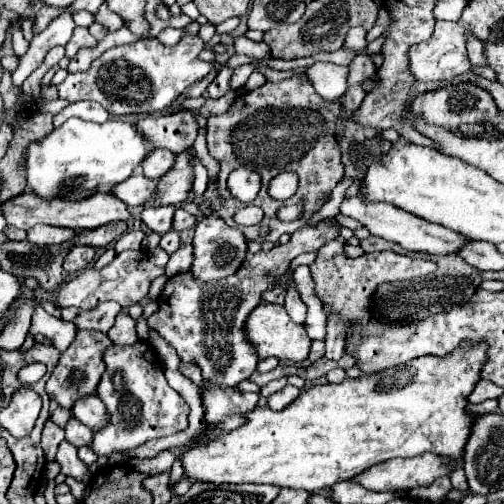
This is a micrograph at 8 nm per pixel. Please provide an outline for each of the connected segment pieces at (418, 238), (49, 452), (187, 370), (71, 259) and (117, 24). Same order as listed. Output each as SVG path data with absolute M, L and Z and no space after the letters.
M354 195L354 197L346 197L340 205L340 213L346 217L352 217L356 221L360 221L372 235L384 237L388 241L400 243L404 249L408 251L426 251L426 253L436 253L436 255L446 255L452 251L458 251L464 243L466 237L460 233L454 233L442 225L436 223L428 223L426 219L414 217L412 213L394 207L394 205L386 205L386 203L366 203L364 197Z
M48 421L42 431L42 449L44 449L48 461L54 459L54 453L56 453L62 439L64 439L64 429L60 429L52 421Z
M180 363L180 373L184 375L184 377L188 377L198 389L202 389L202 377L200 377L200 369L196 367L196 365L184 365L184 363Z
M76 245L76 247L68 253L68 257L66 257L66 261L64 261L64 269L66 269L68 273L78 273L78 271L86 269L86 267L94 261L94 255L96 255L96 249L94 249L94 247Z
M102 5L98 9L98 13L96 13L96 23L100 23L102 27L106 27L108 31L114 31L114 29L120 29L124 21L114 11L110 11L106 5Z

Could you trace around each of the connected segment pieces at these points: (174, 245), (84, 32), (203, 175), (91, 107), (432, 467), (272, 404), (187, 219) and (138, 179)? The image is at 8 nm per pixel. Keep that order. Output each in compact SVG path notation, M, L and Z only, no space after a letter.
M174 229L168 231L168 233L162 237L160 247L162 247L164 251L168 251L168 253L174 253L174 251L180 247L180 237L178 237L178 233L176 233Z
M76 27L72 39L66 43L66 59L74 59L80 49L94 45L98 45L98 41L90 35L90 31L86 27Z
M196 163L196 165L194 165L194 173L196 173L196 181L194 181L194 195L196 195L196 197L200 197L200 195L206 191L206 187L208 187L208 173L206 173L206 169L204 169L204 165L202 165L202 163Z
M78 101L78 103L70 103L54 117L54 127L60 127L70 117L78 117L78 119L92 121L92 123L104 123L108 121L110 113L106 113L106 109L102 109L102 105L94 101Z
M424 453L414 459L394 459L382 465L374 465L374 469L354 477L354 483L368 491L398 491L430 485L442 475L450 475L450 469L444 467L442 457Z
M288 385L286 389L282 389L282 391L276 392L276 395L268 397L267 405L271 409L279 411L292 403L300 394L300 389L292 387L292 385Z
M182 207L176 209L176 213L174 213L174 229L176 231L184 231L184 229L190 229L194 225L196 225L196 217L194 215L190 215Z
M134 173L132 177L116 185L112 193L128 205L132 215L140 215L142 209L146 207L146 201L154 197L154 181L150 181L148 177L142 177L142 173Z

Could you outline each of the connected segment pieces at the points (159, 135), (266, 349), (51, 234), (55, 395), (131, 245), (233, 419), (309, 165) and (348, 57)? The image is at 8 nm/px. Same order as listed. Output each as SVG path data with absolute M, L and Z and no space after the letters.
M180 109L172 115L140 119L138 129L146 133L146 137L154 147L170 149L172 153L182 153L190 149L198 135L198 123L194 111L188 109Z
M262 303L258 305L258 309L254 309L254 313L250 313L248 321L246 321L246 333L250 343L256 345L258 349L258 357L278 357L278 359L290 359L290 361L304 361L308 357L310 351L310 337L306 335L304 325L294 323L284 305L274 305L274 303Z
M36 225L28 231L28 241L46 241L46 245L62 243L74 237L74 229L62 229L52 225Z
M78 329L78 335L74 339L74 343L62 353L58 365L54 367L50 379L46 381L46 393L64 409L72 409L74 401L78 401L78 397L86 397L86 395L96 395L96 387L98 381L102 377L102 373L106 371L106 363L102 361L102 353L114 345L106 333L100 331L82 331Z
M132 230L124 233L114 245L116 253L121 253L122 251L132 249L138 250L141 248L141 242L145 234L140 230Z
M204 383L204 409L206 421L218 425L224 431L234 431L246 423L246 413L256 407L256 393L240 393L238 389L218 389L210 383Z
M304 73L278 83L266 83L254 91L242 91L226 113L208 119L208 151L220 163L218 195L222 197L222 205L220 209L216 209L216 213L228 225L238 227L248 241L256 241L256 227L246 229L232 219L234 213L242 207L242 203L236 203L228 195L226 179L230 171L238 167L248 167L258 171L262 175L264 185L270 185L270 181L284 171L296 173L300 179L296 193L286 201L278 201L270 197L268 187L262 187L256 205L262 207L264 211L262 225L270 227L268 237L264 237L262 241L274 241L274 221L278 221L276 207L292 205L304 199L306 201L304 215L300 221L306 221L306 217L312 217L316 211L320 211L320 207L330 199L332 189L340 183L344 175L344 167L340 161L340 147L334 135L342 113L344 113L342 99L334 99L334 101L322 99L312 89L312 83Z
M342 47L340 50L330 53L318 53L316 55L312 55L311 57L311 65L316 62L331 62L338 65L348 66L355 57L354 51L350 51L344 49Z

